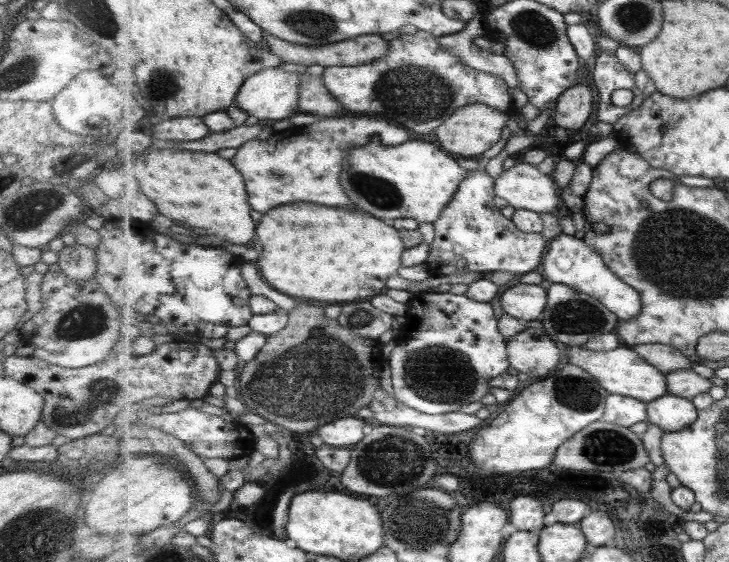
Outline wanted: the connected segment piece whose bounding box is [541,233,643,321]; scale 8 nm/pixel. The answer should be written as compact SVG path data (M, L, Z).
M560 233L549 242L542 276L552 283L567 285L585 294L598 298L611 312L614 312L621 321L631 320L641 314L641 294L619 276L611 272L601 255L590 245L585 244L581 235L567 235Z

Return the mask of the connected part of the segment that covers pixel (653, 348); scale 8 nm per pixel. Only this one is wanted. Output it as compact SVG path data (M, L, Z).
M638 344L633 347L649 364L661 369L664 373L682 368L692 368L692 360L678 348L666 344Z

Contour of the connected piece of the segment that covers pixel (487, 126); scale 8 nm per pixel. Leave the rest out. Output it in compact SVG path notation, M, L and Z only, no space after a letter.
M475 103L459 108L435 132L437 132L437 138L441 140L443 149L450 154L456 157L475 157L487 152L489 148L493 149L495 144L502 143L501 136L507 120L509 120L507 114L491 108L488 104Z

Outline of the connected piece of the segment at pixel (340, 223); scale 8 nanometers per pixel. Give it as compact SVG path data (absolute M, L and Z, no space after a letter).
M303 201L285 204L267 212L257 228L257 238L263 244L257 265L262 278L267 278L266 282L283 294L295 294L299 298L313 298L331 304L365 301L385 294L387 280L397 274L406 249L400 230L393 225L388 226L379 217L351 208L329 208Z

